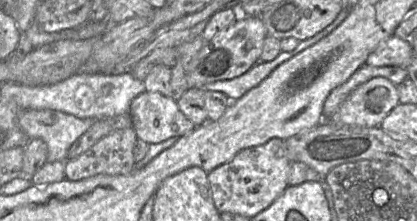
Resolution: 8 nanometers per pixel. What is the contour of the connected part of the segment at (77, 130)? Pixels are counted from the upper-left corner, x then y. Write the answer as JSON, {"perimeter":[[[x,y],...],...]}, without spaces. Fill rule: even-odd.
{"perimeter":[[[50,109],[21,110],[18,116],[18,123],[22,131],[29,139],[42,139],[48,147],[47,162],[64,161],[67,159],[67,153],[71,145],[85,133],[99,119],[80,119],[73,115]]]}

